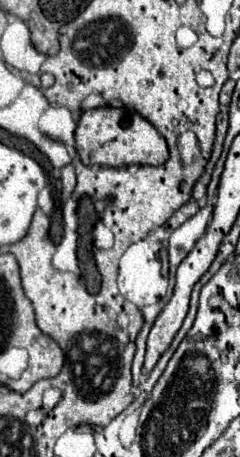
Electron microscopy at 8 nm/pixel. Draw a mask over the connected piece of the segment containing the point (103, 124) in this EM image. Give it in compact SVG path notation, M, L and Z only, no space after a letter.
M96 107L88 109L80 115L78 127L76 127L76 151L84 165L108 165L108 167L126 167L132 163L138 165L162 165L168 159L168 147L166 139L156 131L156 127L146 121L138 111L128 107Z

